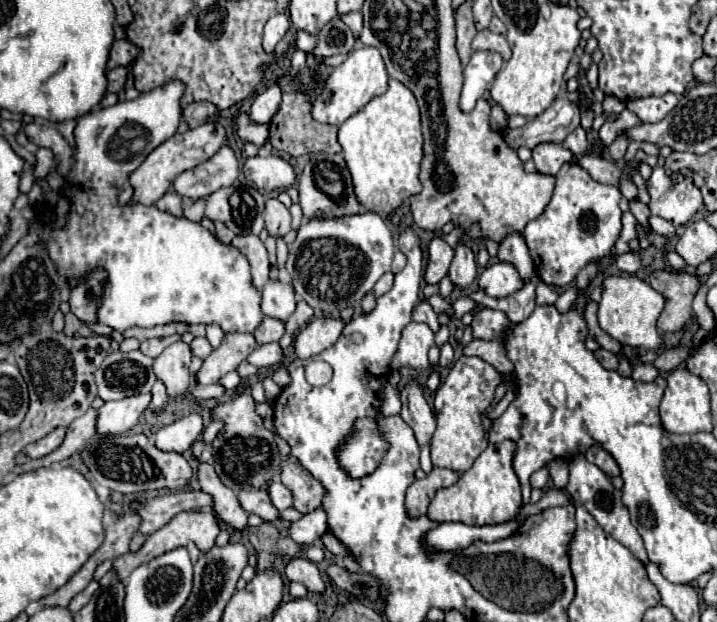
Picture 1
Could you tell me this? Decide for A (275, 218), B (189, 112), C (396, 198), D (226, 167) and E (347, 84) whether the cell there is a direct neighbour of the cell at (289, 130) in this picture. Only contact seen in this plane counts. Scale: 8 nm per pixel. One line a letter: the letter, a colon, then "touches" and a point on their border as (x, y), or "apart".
A: apart
B: apart
C: touches (337, 139)
D: apart
E: touches (323, 123)

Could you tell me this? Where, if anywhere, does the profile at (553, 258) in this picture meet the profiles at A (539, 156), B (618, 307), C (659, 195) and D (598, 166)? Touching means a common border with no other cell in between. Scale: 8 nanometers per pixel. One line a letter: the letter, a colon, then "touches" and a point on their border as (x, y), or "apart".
A: touches (563, 165)
B: apart
C: apart
D: touches (592, 177)

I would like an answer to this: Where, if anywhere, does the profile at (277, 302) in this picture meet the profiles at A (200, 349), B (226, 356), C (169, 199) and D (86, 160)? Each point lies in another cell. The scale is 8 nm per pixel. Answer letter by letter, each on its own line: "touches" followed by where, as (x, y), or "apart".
A: apart
B: apart
C: apart
D: touches (260, 303)

